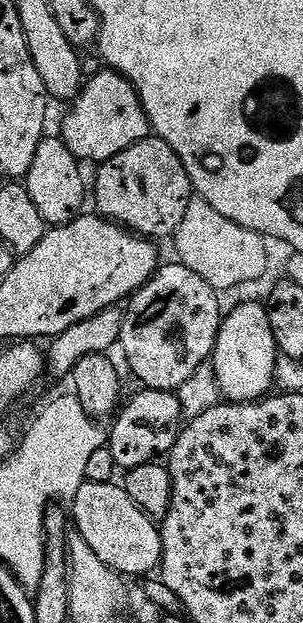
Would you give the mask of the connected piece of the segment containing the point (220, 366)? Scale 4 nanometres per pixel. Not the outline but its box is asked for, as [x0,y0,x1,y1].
[212,303,280,402]

